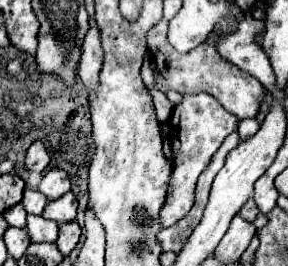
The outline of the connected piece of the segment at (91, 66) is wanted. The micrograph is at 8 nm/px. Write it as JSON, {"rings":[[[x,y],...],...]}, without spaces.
{"rings":[[[91,23],[91,29],[85,35],[85,41],[81,47],[81,61],[79,61],[79,77],[83,79],[89,91],[97,87],[97,75],[99,75],[101,63],[103,63],[103,47],[101,47],[99,29],[95,23]]]}

